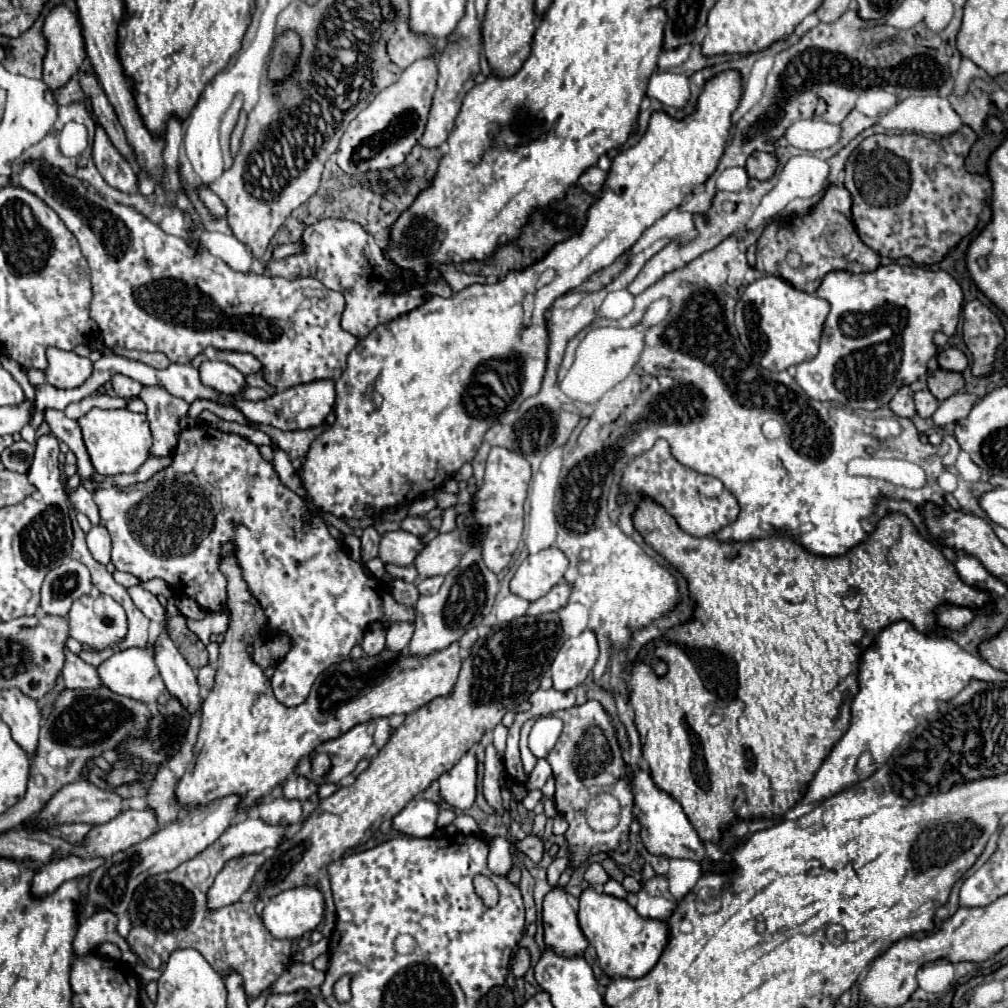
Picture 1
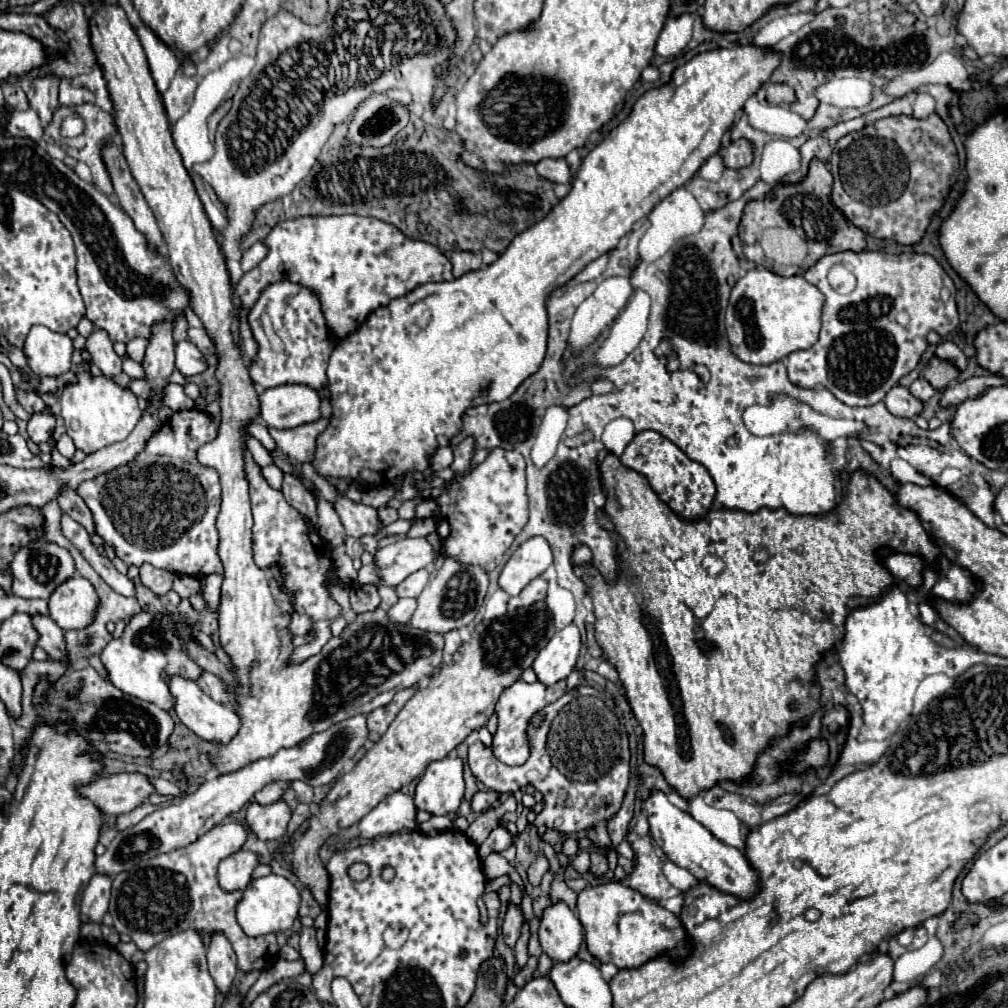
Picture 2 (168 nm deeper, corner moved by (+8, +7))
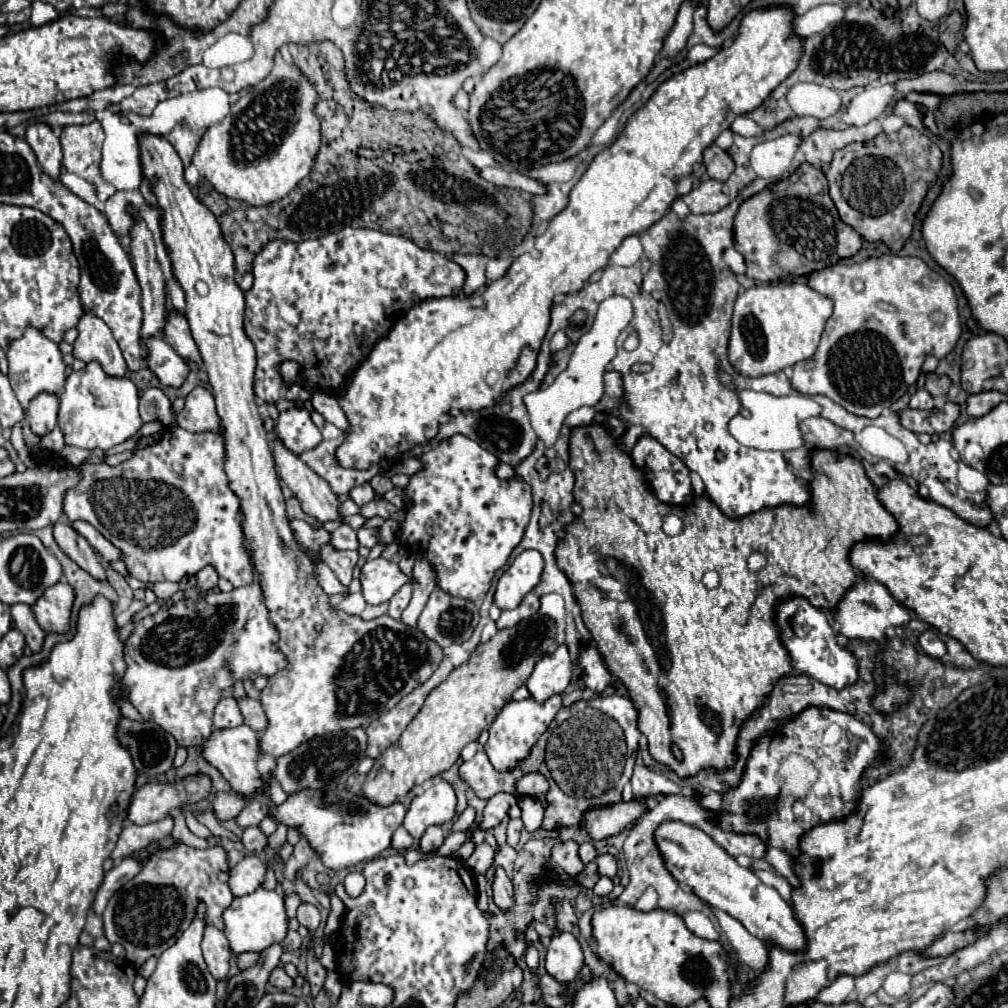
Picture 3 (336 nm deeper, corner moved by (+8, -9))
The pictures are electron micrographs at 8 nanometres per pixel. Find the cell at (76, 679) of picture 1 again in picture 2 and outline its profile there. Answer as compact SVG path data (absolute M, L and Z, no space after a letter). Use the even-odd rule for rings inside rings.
M32 614L32 624L34 624L34 630L40 636L38 646L44 648L50 658L62 660L64 654L66 654L62 628L58 628L50 616L42 616L42 614Z

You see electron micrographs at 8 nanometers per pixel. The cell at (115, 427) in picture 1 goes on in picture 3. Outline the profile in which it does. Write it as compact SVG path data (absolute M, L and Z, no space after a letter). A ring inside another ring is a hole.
M90 362L84 370L72 372L66 378L66 386L60 396L58 426L68 446L86 450L102 448L106 452L126 442L142 428L138 414L138 390L130 380L110 378L102 372L98 362Z

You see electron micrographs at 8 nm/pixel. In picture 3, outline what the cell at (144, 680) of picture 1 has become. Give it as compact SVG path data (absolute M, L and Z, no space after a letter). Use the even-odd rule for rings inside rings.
M256 582L234 588L230 594L212 590L200 600L180 600L168 610L160 610L146 616L136 624L134 632L124 644L126 672L122 676L122 696L142 714L144 720L158 724L170 732L178 744L198 746L212 732L212 712L220 698L232 696L234 680L254 680L260 676L272 676L286 666L286 658L276 650L278 634L266 616L262 604L262 590Z

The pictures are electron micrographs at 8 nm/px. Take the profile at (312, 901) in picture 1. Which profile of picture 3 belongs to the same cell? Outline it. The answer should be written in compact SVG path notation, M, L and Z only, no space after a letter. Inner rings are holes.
M258 888L256 892L234 898L232 906L224 912L224 924L226 924L226 938L230 942L232 952L262 952L272 944L278 944L288 934L288 920L286 920L286 908L284 898L278 892L270 892L264 888Z

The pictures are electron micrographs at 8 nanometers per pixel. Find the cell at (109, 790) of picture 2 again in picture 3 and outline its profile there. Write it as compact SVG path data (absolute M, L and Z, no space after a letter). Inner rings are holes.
M186 776L178 784L144 784L132 794L132 800L126 810L128 820L138 826L162 820L170 814L172 808L182 808L186 804L200 802L208 792L208 776Z

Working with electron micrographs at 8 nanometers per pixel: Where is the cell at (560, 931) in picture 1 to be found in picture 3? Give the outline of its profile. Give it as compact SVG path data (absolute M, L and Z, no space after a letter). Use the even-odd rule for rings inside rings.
M560 932L552 938L546 952L546 972L558 982L570 982L582 968L582 948L574 934Z

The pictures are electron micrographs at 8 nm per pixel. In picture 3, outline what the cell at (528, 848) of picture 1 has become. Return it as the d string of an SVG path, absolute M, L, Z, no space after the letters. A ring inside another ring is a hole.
M478 844L474 854L466 860L466 866L470 866L470 870L474 874L484 874L492 864L494 864L494 854L496 850L490 844Z

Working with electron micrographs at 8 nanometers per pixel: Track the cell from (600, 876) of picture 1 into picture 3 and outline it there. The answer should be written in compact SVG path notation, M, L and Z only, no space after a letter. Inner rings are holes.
M576 842L558 844L552 850L552 862L558 870L566 872L568 876L578 876L584 870L584 864L578 858L578 844Z

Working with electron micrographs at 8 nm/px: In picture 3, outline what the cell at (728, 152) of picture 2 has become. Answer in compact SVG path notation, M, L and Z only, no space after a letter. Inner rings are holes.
M710 146L704 150L704 164L706 164L708 176L720 182L726 182L736 168L730 154L718 146Z

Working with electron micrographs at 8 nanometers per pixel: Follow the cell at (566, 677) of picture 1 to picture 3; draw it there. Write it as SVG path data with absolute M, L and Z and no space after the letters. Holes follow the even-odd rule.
M566 644L558 646L556 652L544 656L530 678L526 680L526 686L534 700L546 702L554 694L562 694L572 678L572 662Z

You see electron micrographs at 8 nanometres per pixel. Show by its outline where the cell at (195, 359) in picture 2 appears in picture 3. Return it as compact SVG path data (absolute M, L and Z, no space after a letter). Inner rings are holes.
M164 338L148 340L148 352L150 356L146 360L146 366L158 376L162 384L180 388L186 382L190 368L186 360L178 356L178 352Z

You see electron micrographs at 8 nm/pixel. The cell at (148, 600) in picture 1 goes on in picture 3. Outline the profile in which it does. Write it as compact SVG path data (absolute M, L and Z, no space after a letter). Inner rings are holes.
M56 522L54 524L54 538L58 546L82 568L86 570L92 578L106 582L106 570L100 564L100 558L92 550L92 546L66 522Z

